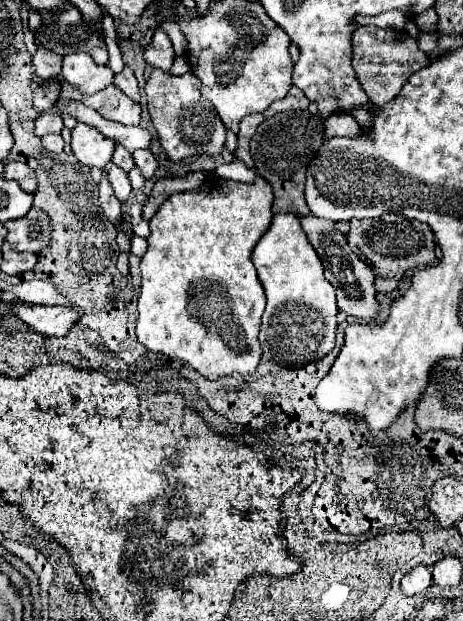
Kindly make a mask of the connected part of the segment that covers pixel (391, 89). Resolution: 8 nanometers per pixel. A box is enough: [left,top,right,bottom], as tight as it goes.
[353,26,431,106]

